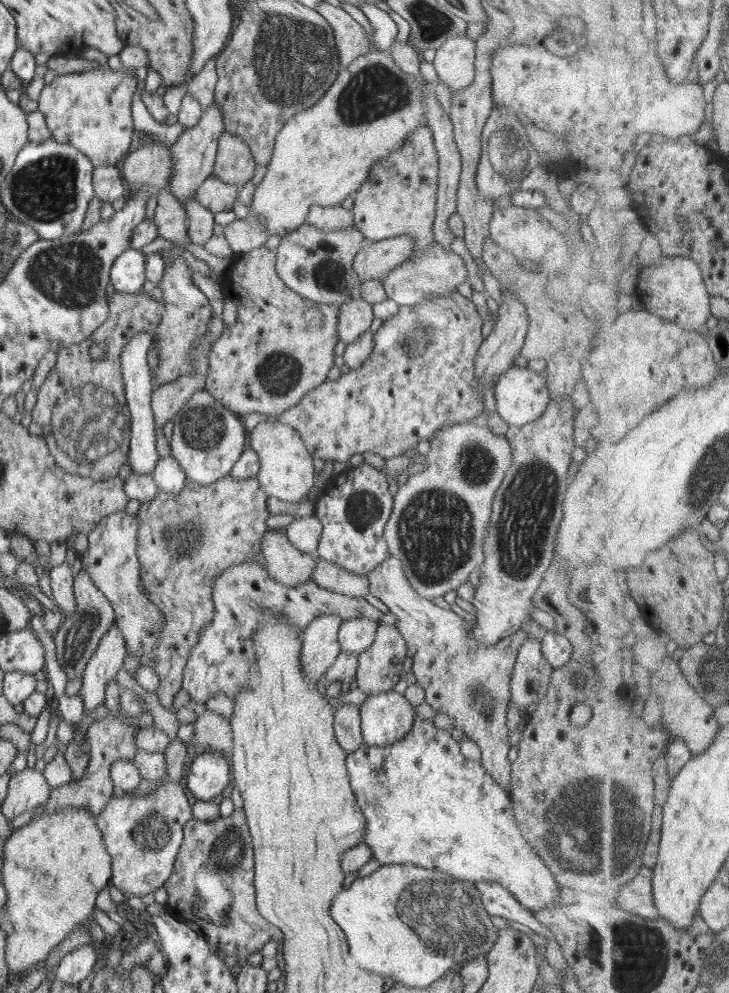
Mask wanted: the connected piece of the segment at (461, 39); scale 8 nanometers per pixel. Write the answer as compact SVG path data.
M457 35L448 38L436 49L433 66L438 80L447 84L452 94L466 88L475 77L475 40L469 36Z

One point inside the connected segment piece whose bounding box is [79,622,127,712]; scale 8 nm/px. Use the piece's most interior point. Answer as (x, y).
(103, 666)

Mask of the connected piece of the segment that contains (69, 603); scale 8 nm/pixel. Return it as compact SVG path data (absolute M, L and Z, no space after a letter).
M68 563L52 567L49 572L50 590L54 601L66 615L71 615L76 610L76 600L73 592L72 570Z

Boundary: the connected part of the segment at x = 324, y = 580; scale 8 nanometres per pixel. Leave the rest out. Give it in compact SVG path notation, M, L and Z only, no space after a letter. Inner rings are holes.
M318 557L318 565L314 567L312 579L321 588L338 594L364 599L364 596L370 593L370 580L367 576L359 578L336 563L322 557Z

